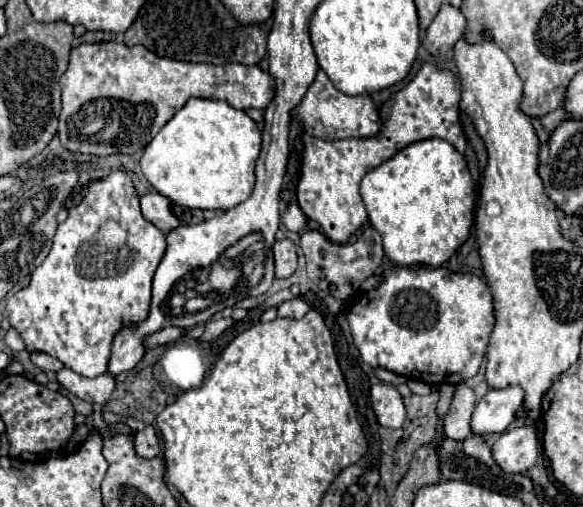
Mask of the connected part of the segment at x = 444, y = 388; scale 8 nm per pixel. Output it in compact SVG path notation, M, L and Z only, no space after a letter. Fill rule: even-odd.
M441 383L437 387L439 391L439 403L437 403L437 415L439 415L439 421L443 421L443 415L447 413L449 405L451 405L451 399L453 399L453 393L455 393L455 385L449 385L449 383Z

